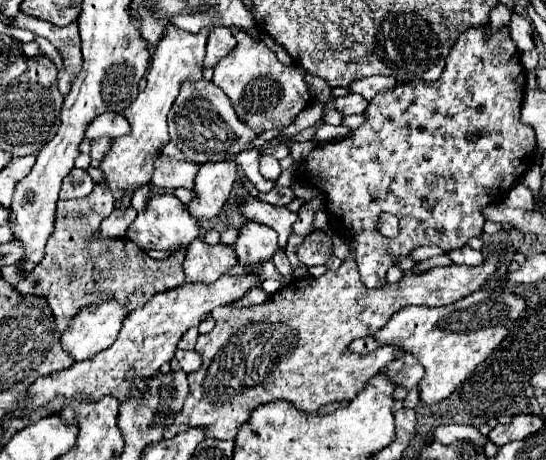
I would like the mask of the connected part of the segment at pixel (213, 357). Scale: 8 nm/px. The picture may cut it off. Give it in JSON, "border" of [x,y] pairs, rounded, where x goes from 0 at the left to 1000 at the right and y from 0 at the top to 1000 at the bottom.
{"border":[[[914,548],[888,561],[881,578],[819,578],[819,583],[789,583],[778,596],[745,596],[731,617],[705,617],[701,626],[676,630],[658,609],[658,587],[650,565],[632,565],[614,591],[595,591],[584,604],[551,600],[537,613],[522,617],[511,635],[496,639],[482,661],[456,665],[456,670],[394,670],[386,683],[394,691],[394,713],[383,726],[368,726],[357,752],[357,765],[368,770],[368,800],[342,813],[346,826],[346,861],[321,904],[317,922],[306,926],[299,952],[317,952],[328,939],[346,930],[375,930],[383,952],[397,957],[427,957],[438,930],[456,917],[460,896],[471,883],[526,870],[544,891],[559,900],[577,900],[584,883],[603,874],[647,870],[658,852],[665,852],[668,835],[723,774],[738,774],[742,765],[723,765],[723,757],[690,757],[672,774],[658,774],[636,761],[639,743],[650,735],[665,735],[698,717],[716,683],[749,665],[815,665],[859,643],[863,635],[877,630],[885,613],[907,591],[914,570]]]}

